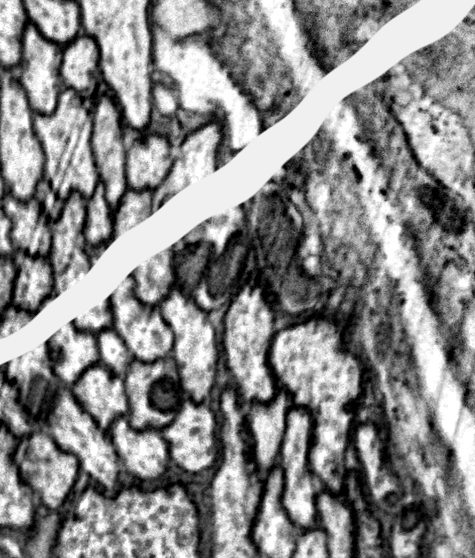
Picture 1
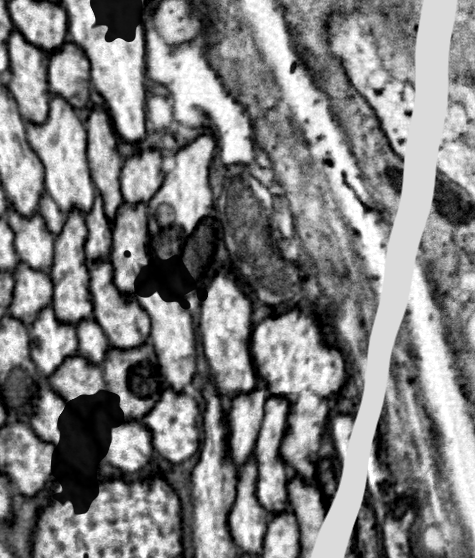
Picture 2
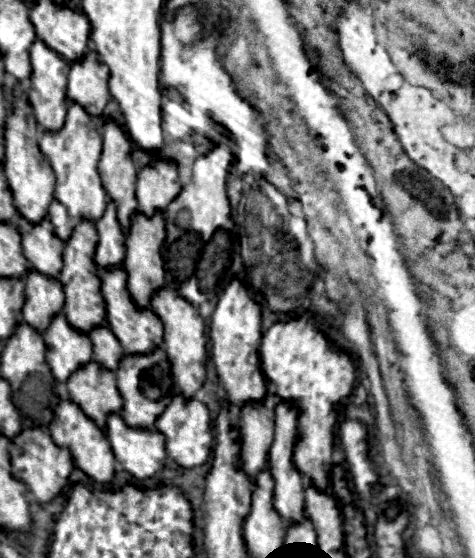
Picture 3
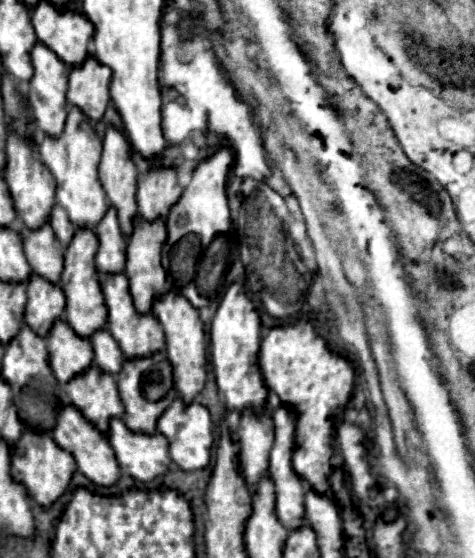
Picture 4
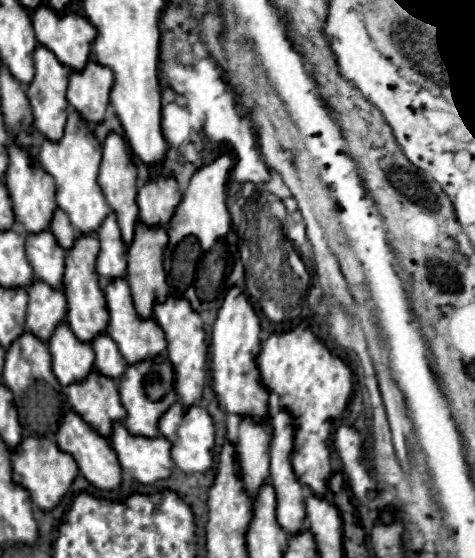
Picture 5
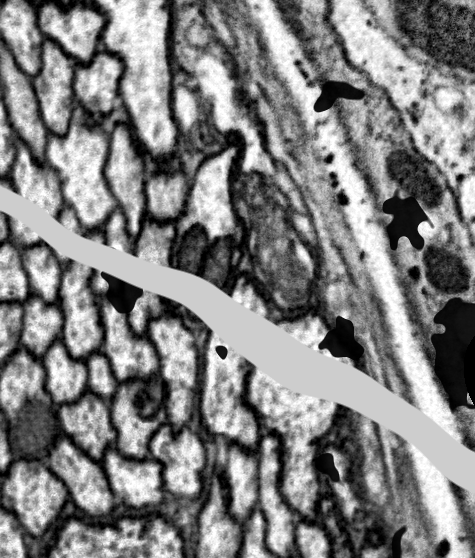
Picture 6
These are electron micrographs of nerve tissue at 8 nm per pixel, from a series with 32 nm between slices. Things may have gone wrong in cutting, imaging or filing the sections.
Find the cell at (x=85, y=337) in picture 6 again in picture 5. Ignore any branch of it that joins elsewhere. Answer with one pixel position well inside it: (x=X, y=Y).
(x=87, y=315)

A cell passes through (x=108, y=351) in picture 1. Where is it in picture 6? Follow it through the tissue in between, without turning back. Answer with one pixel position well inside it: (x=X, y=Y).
(x=100, y=380)

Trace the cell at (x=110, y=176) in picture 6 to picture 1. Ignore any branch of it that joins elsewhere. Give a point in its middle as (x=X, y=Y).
(x=108, y=150)

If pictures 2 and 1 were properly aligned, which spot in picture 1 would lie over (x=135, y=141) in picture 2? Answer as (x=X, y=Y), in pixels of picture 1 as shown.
(x=142, y=133)

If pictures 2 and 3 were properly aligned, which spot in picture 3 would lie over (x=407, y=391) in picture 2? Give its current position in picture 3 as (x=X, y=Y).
(x=398, y=389)

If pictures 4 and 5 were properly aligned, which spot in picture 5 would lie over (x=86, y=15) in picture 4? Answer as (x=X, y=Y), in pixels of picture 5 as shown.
(x=86, y=15)

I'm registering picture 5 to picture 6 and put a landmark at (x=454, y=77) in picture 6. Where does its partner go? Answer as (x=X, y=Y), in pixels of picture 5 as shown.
(x=443, y=97)

